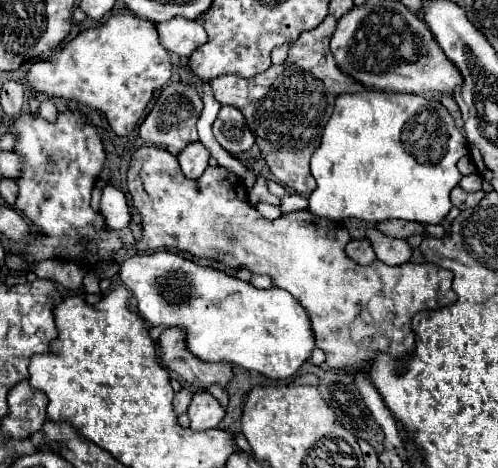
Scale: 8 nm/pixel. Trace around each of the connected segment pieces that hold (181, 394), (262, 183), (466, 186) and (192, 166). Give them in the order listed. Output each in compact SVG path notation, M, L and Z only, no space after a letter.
M182 387L182 389L176 393L176 397L174 397L174 411L176 411L178 415L186 413L190 401L192 401L192 391L186 389L186 387Z
M260 175L258 177L260 181L256 181L256 187L254 187L254 191L250 191L250 201L252 203L256 203L256 199L266 199L268 203L276 203L276 197L274 195L270 195L268 193L268 189L266 189L266 177L264 175Z
M472 173L472 175L462 177L460 187L462 187L464 191L480 191L480 189L482 189L482 177L480 177L480 173Z
M194 141L194 143L186 145L186 149L178 155L178 161L180 161L182 173L186 177L198 179L204 173L204 169L208 167L210 153L208 153L208 149L200 141Z

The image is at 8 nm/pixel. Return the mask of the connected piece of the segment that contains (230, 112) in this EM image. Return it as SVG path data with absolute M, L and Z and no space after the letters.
M222 105L214 121L214 137L232 155L248 151L254 145L254 135L248 129L244 115L230 105Z

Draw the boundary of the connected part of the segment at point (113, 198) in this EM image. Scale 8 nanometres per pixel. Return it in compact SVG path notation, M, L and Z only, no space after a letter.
M110 183L104 187L102 201L100 201L100 213L106 219L106 225L114 231L120 231L128 227L130 223L130 209L126 195L120 189L114 189Z

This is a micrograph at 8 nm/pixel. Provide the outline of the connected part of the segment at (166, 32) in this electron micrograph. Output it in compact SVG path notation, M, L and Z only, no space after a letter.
M182 17L158 23L158 35L160 43L180 57L190 57L200 45L208 41L200 21L186 21Z

